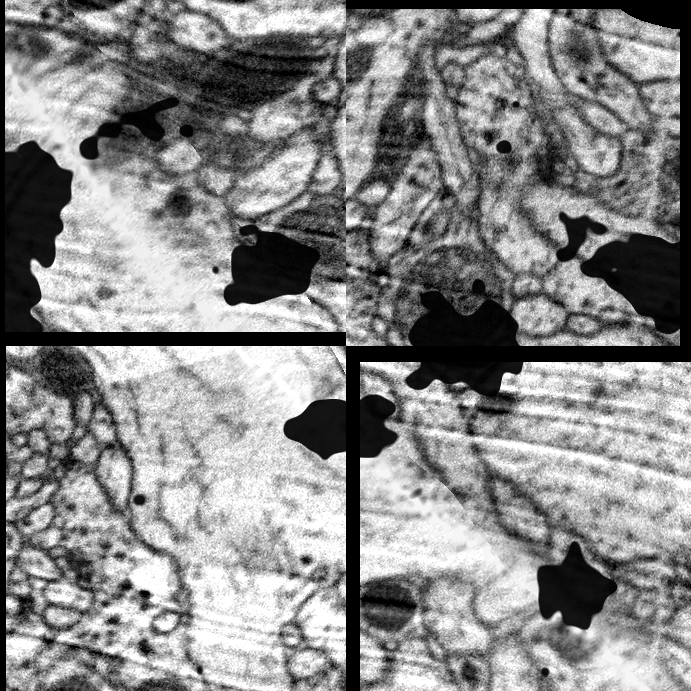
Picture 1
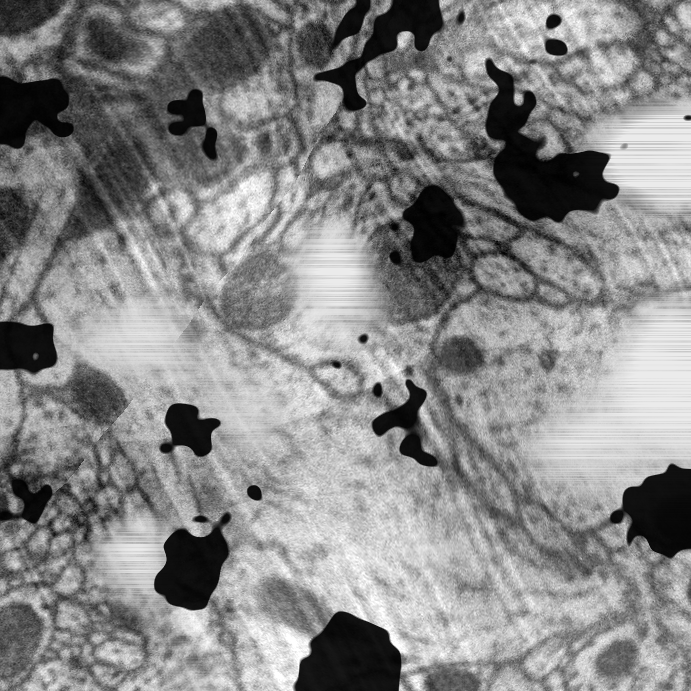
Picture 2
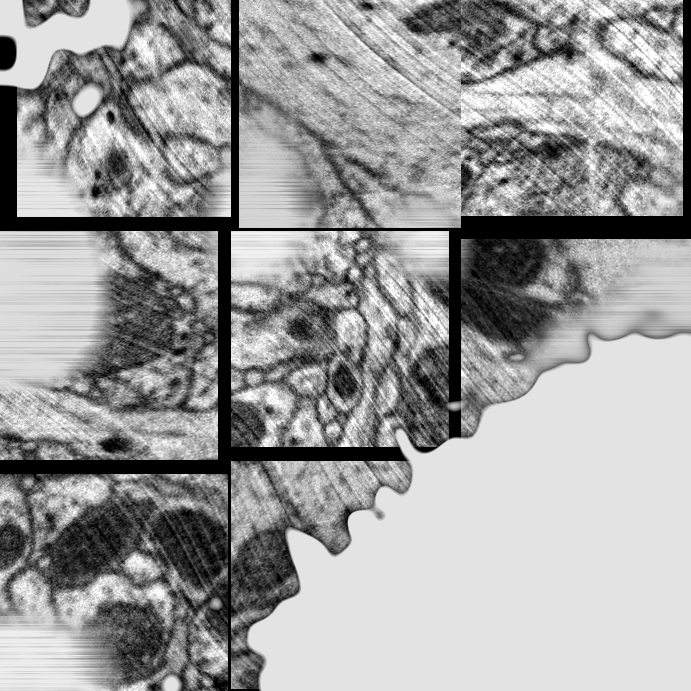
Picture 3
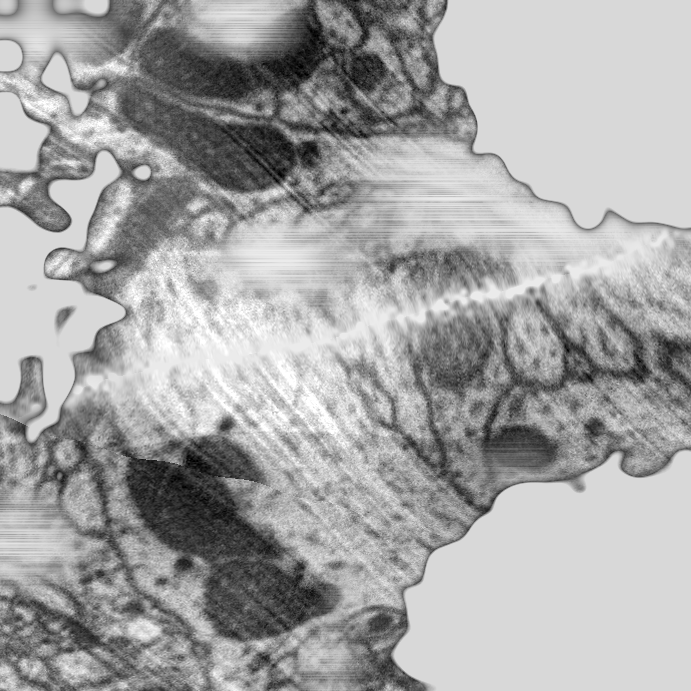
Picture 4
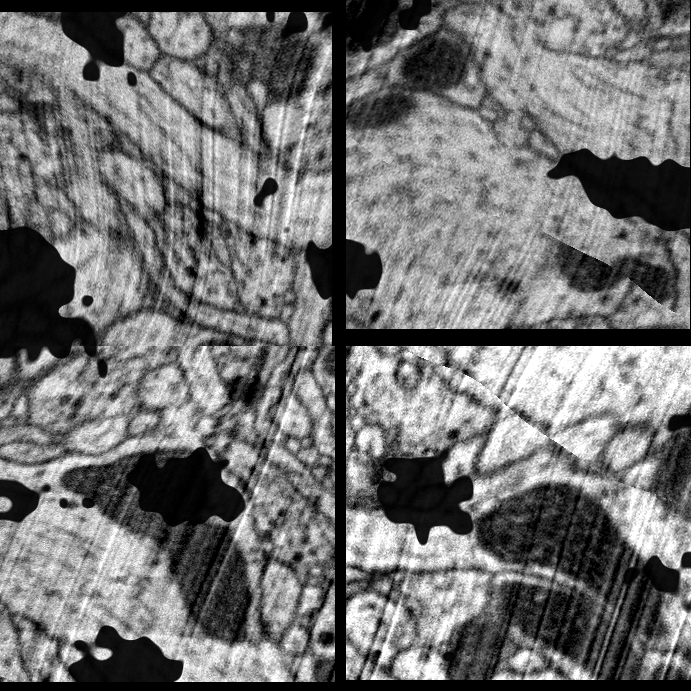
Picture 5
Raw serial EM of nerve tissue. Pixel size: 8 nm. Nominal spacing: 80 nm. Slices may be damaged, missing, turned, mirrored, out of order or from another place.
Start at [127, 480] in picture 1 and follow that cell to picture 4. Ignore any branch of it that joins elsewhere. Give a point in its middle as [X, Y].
[79, 501]

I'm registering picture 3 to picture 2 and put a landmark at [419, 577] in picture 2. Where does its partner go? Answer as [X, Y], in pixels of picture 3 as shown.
[364, 72]

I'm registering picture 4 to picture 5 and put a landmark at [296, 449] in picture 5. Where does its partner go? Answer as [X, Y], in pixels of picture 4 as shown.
[83, 640]

